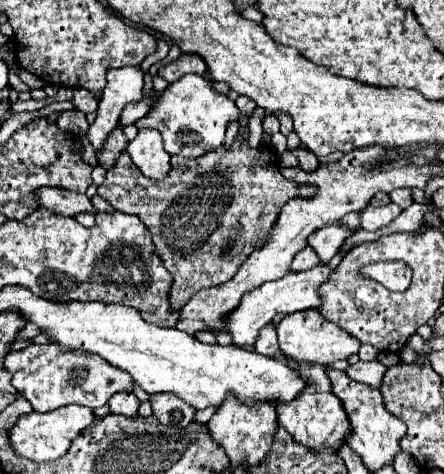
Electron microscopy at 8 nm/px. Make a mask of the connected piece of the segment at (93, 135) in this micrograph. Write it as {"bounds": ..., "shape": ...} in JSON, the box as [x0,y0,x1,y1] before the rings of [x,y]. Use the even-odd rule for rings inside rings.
{"bounds":[87,67,143,155],"shape":[[[141,67],[109,69],[107,87],[99,101],[97,119],[87,129],[87,139],[97,155],[97,145],[105,143],[105,137],[117,127],[119,115],[127,103],[135,103],[143,97],[143,71]]]}

